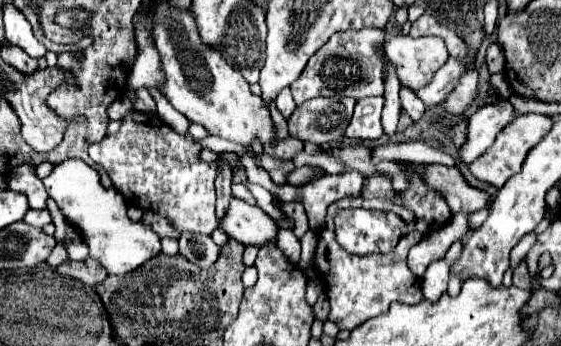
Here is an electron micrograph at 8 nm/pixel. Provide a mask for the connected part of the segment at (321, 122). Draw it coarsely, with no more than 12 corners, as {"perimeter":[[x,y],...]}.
{"perimeter":[[313,98],[289,134],[327,144],[343,136],[355,98]]}

